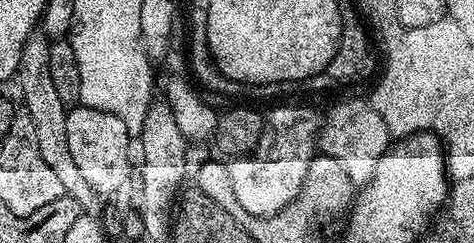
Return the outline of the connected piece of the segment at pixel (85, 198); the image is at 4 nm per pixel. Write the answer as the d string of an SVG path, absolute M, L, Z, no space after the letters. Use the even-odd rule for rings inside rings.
M32 31L29 39L25 39L25 47L21 51L21 63L17 74L19 93L23 96L22 108L26 109L29 119L33 119L33 127L37 130L37 145L41 147L41 157L49 163L61 182L64 194L77 199L80 210L95 211L101 201L100 194L89 185L88 180L81 175L72 152L69 151L68 136L66 135L66 117L68 106L63 104L61 95L53 87L53 79L49 72L49 47L51 41L46 33Z

